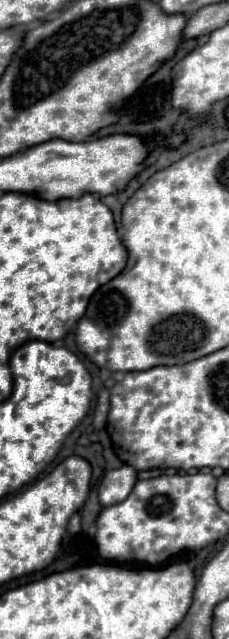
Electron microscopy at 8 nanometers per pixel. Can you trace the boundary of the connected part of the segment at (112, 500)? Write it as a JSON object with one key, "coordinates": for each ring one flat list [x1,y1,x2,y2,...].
{"coordinates":[[123,465,119,469,109,471,99,485,99,503,107,507,123,501,133,491,135,483,137,483,137,471,131,465]]}

